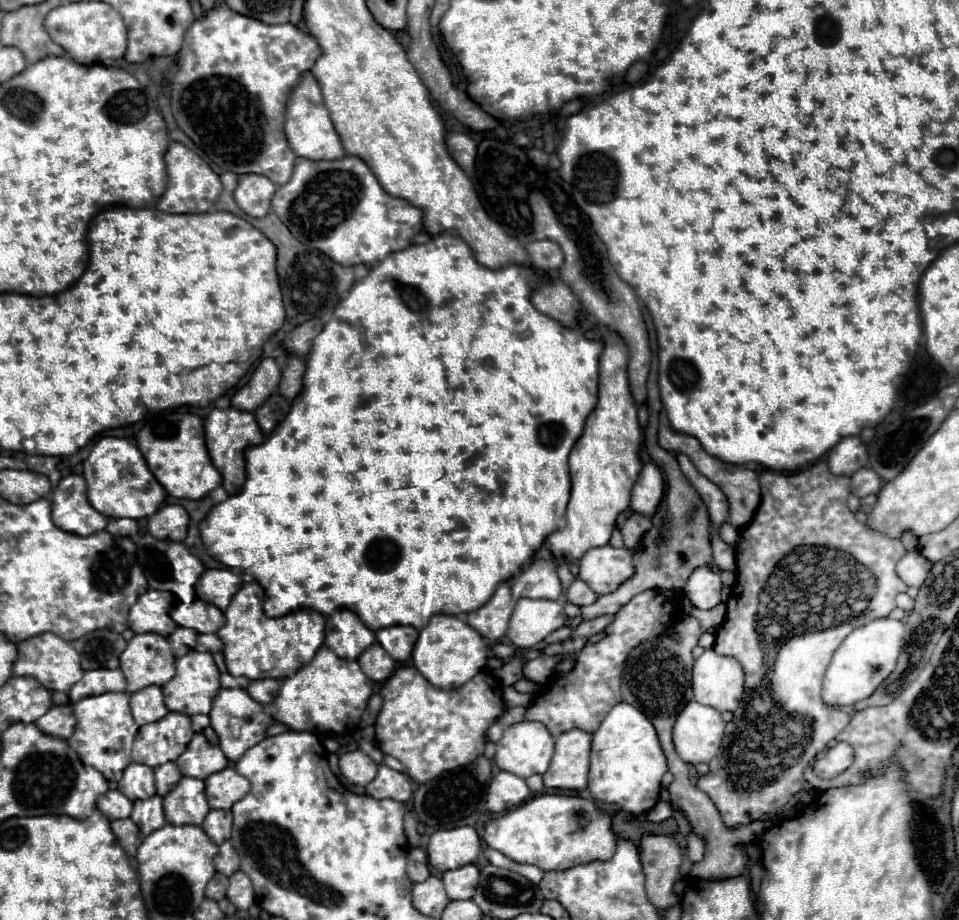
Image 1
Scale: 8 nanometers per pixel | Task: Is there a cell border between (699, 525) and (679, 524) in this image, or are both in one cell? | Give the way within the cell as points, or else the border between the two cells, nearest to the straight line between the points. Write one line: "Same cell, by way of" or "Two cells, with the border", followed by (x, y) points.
Same cell, by way of (689, 527)

